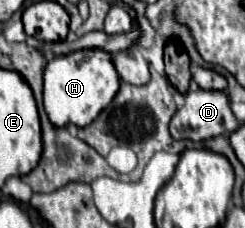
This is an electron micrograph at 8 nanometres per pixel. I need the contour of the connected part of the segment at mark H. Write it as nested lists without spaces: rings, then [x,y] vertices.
[[[99,49],[75,51],[71,55],[51,59],[45,67],[43,81],[43,105],[53,127],[67,127],[71,123],[77,127],[87,127],[119,91],[119,77],[113,61]]]

